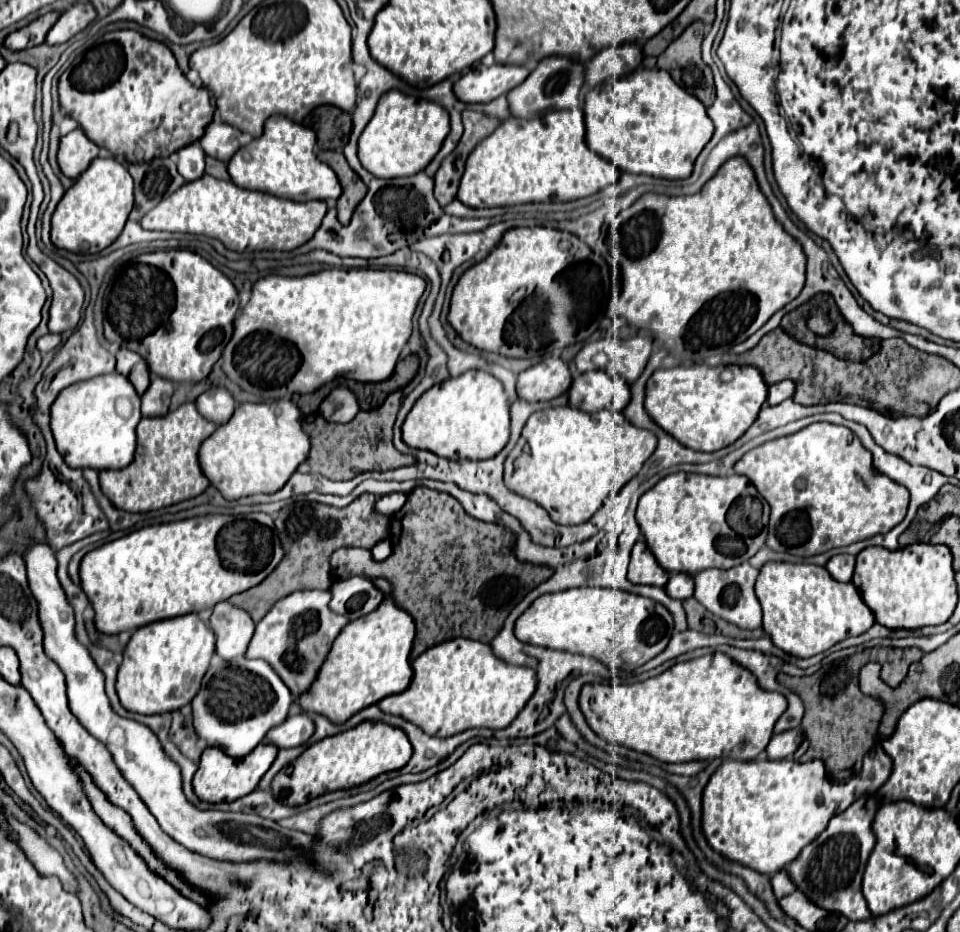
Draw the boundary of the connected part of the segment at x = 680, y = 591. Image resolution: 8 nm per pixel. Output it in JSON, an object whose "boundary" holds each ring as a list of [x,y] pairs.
{"boundary":[[[672,574],[666,584],[668,596],[676,600],[686,600],[694,594],[694,578],[690,574]]]}

